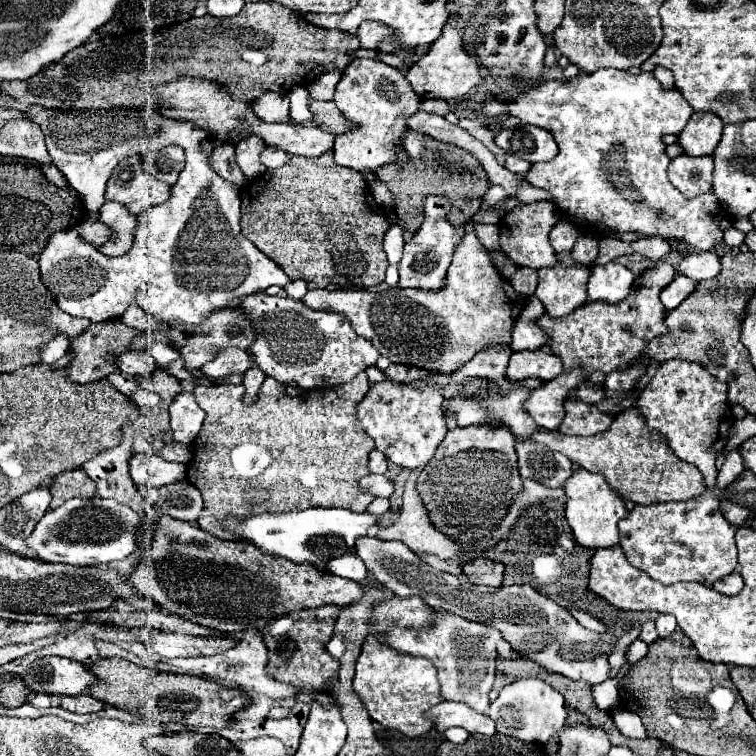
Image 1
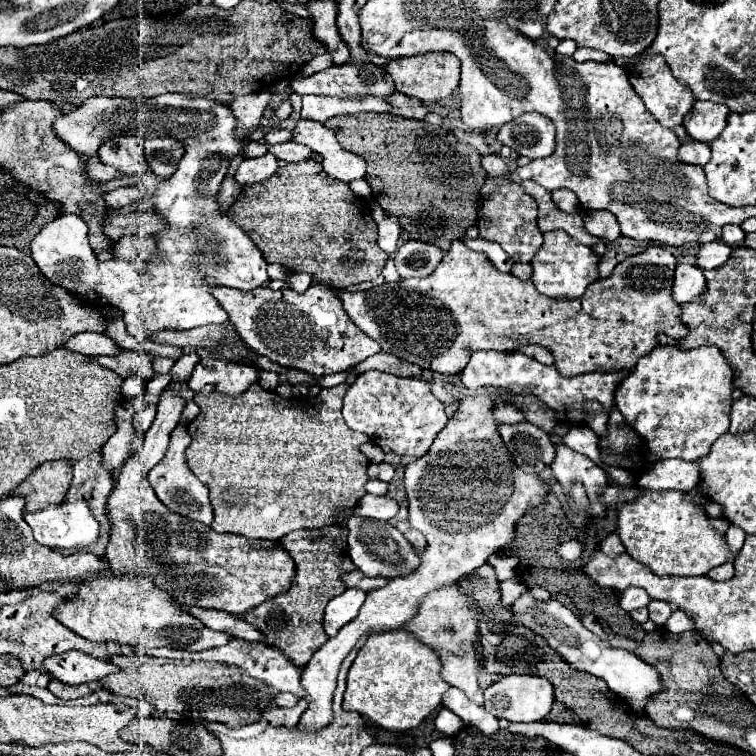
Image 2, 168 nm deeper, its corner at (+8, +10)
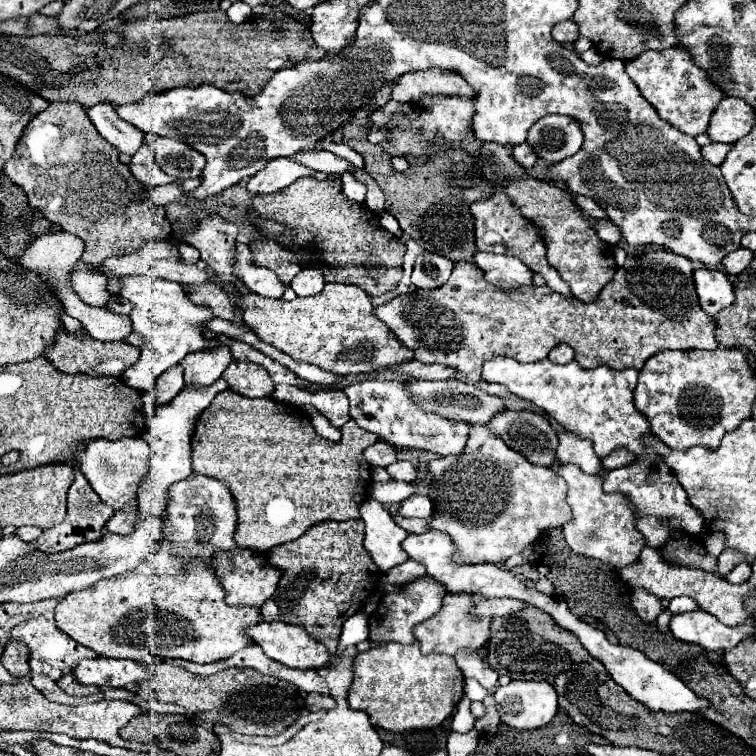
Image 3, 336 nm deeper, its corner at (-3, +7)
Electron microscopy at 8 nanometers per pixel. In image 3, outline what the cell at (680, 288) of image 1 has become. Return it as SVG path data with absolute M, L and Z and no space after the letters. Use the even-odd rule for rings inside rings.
M696 269L694 283L700 307L706 315L716 315L720 309L728 307L734 301L732 283L726 273L710 271L710 269Z

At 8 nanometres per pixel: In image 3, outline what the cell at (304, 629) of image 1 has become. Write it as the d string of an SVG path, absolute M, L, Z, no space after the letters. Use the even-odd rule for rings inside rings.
M324 521L320 527L308 529L300 539L282 543L276 549L270 549L268 561L282 571L282 579L278 583L276 593L260 607L260 615L264 621L284 621L292 625L300 625L312 635L312 639L320 639L326 645L330 655L336 655L336 643L342 631L342 623L358 611L358 605L370 597L374 591L374 583L380 579L380 571L374 565L372 557L362 545L364 541L364 521Z

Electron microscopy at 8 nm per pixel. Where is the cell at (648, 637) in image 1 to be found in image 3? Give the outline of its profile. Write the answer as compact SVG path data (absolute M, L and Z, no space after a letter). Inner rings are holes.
M634 589L632 591L632 607L640 615L640 619L646 621L646 623L654 623L656 617L664 611L662 605L660 605L660 599L650 595L644 589Z

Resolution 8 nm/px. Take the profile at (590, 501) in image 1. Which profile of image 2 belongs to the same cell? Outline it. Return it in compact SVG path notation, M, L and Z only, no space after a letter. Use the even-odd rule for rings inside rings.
M559 444L551 470L563 486L563 492L569 492L569 484L573 484L573 480L581 480L591 500L591 516L605 516L605 506L599 502L599 492L607 486L607 474L599 464Z

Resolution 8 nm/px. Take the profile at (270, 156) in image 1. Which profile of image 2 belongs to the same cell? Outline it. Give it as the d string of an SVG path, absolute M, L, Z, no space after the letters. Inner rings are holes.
M285 142L285 144L275 144L269 148L271 154L275 154L281 162L305 162L313 160L315 152L303 144L297 142Z

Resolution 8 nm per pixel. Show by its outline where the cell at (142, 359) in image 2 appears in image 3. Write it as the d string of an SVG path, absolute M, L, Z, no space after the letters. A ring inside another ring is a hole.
M60 331L56 343L44 351L44 357L54 363L56 369L64 373L86 373L86 375L112 375L120 377L128 367L132 367L140 359L140 349L128 343L100 343L90 335L74 335L68 331Z

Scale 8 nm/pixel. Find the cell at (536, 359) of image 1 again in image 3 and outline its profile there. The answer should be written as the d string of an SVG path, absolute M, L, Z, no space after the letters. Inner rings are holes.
M558 345L548 353L548 359L558 365L566 365L574 359L574 349L570 345Z

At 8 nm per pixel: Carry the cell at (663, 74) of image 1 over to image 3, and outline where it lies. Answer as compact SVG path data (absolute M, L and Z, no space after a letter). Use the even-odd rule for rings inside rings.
M680 47L664 51L644 51L636 59L626 61L626 73L638 85L644 99L654 105L660 119L692 137L706 131L714 107L724 97L724 93L716 85L708 83L706 73L692 63L690 53Z

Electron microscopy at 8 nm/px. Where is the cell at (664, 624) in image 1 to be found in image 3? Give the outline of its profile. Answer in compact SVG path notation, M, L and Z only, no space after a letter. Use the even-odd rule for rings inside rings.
M674 597L670 599L670 605L668 605L668 611L672 615L678 615L678 613L688 613L692 609L696 609L696 601L694 599L688 599L688 597Z

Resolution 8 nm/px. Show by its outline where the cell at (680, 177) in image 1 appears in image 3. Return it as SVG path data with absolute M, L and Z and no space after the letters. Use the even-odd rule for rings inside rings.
M710 143L706 147L702 147L702 157L706 161L712 161L712 165L722 165L726 153L730 151L730 145L724 143Z

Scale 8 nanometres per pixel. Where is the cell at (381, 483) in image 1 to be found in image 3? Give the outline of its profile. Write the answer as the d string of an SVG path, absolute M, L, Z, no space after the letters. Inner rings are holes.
M396 461L396 463L388 465L386 471L388 471L388 475L392 475L392 479L406 481L406 483L412 483L416 479L416 473L418 473L410 461Z

